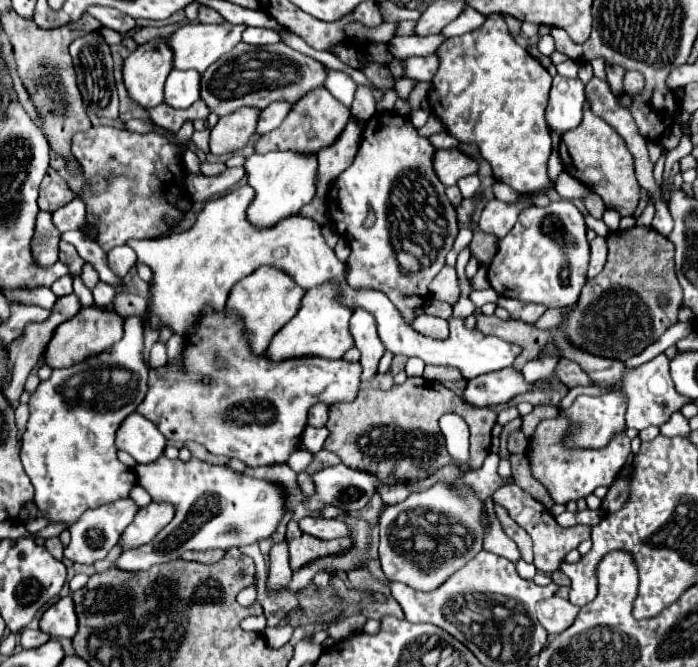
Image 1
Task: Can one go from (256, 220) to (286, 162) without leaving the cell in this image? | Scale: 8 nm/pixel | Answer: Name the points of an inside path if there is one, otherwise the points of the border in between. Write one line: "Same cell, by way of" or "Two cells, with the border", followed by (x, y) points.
Same cell, by way of (259, 217)

